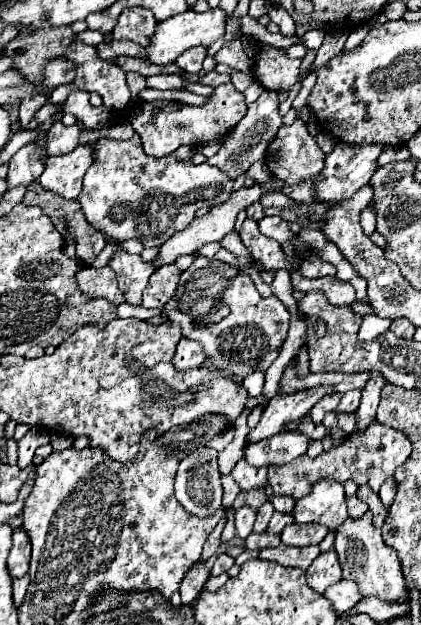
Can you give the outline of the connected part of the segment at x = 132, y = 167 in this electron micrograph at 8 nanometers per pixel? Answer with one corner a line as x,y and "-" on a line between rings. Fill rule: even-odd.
135,134
129,140
111,140
101,138
97,142
97,156
95,164
87,170
83,178
83,190
79,194
81,210
85,212
87,222
103,232
109,240
129,240
137,238
145,248
161,246
171,234
183,230
195,218
195,212
203,206
215,206
219,202
225,202
233,192
233,180
227,178
219,168
209,164
191,164
191,162
179,162
175,156
165,158
153,158
147,156
141,148
141,138

